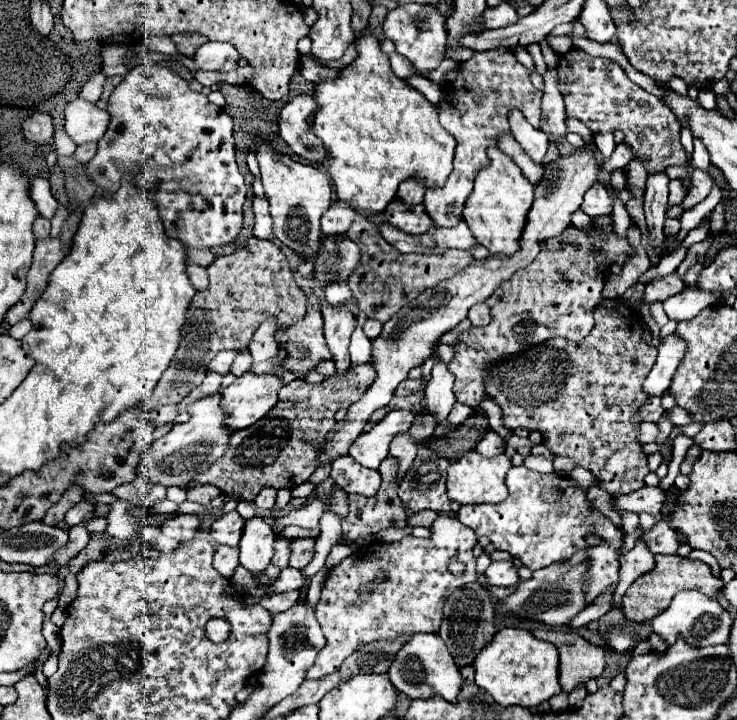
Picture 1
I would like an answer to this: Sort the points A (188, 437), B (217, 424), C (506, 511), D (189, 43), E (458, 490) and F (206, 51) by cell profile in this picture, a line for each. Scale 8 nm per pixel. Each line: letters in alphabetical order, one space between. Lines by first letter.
A B
C
D
E
F

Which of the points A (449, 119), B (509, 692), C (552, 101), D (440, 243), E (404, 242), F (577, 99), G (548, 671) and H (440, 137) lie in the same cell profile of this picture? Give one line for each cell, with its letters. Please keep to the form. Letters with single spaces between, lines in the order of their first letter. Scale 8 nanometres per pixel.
A
B G
C
D E
F
H

